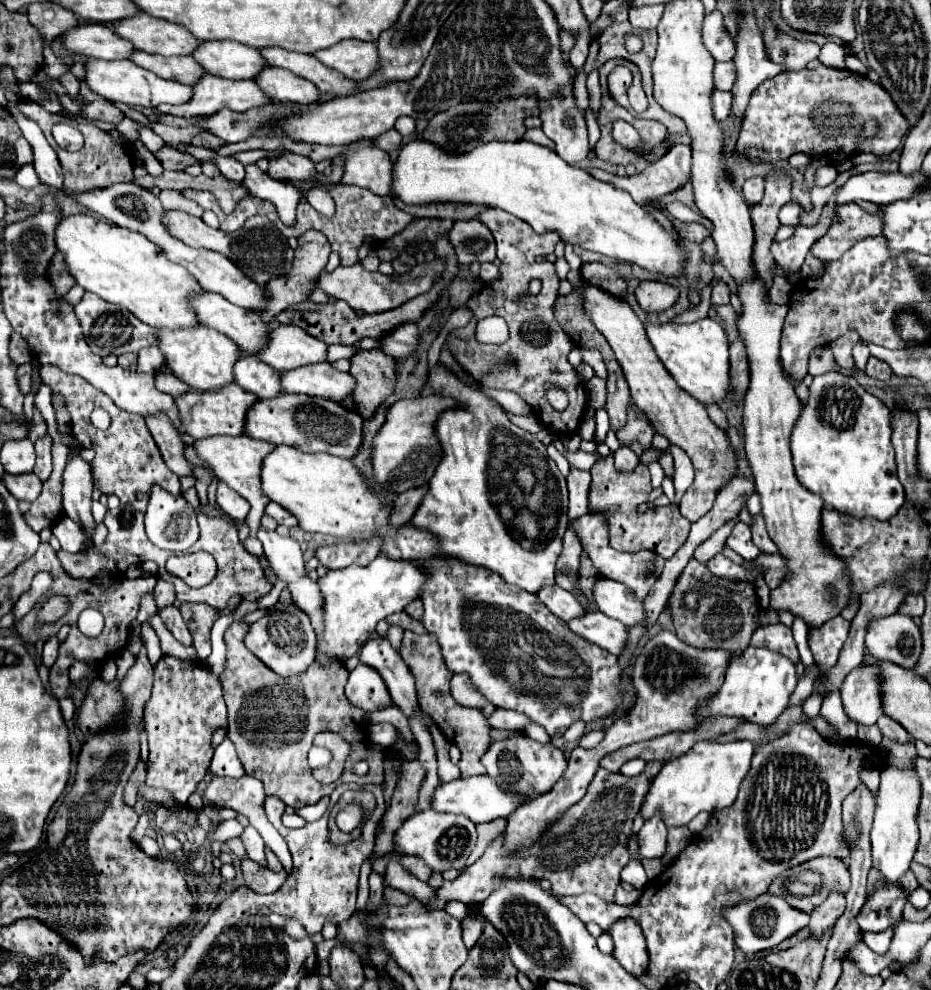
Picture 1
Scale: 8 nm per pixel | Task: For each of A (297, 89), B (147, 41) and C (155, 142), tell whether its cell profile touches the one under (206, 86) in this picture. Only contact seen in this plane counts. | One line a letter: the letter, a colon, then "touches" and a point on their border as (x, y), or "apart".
A: touches (262, 90)
B: apart
C: apart

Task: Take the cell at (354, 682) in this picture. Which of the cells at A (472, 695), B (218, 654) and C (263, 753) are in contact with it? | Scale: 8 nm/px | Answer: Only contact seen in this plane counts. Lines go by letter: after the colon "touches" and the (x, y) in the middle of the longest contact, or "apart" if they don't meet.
A: apart
B: apart
C: touches (348, 698)

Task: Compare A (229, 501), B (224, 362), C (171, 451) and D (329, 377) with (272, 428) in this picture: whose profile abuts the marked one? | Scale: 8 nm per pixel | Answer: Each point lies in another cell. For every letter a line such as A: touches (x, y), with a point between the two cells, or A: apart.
A: apart
B: apart
C: apart
D: touches (311, 396)

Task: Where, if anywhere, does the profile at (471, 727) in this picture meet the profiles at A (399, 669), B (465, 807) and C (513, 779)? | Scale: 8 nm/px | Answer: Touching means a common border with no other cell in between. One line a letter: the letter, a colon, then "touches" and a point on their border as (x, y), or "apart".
A: touches (413, 678)
B: touches (473, 775)
C: touches (483, 755)

